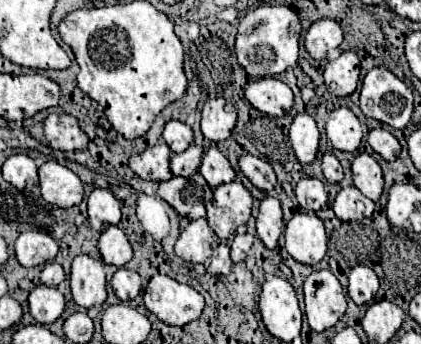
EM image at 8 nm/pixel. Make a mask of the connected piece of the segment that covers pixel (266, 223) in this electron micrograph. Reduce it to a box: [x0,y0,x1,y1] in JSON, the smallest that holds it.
[257,197,283,249]

